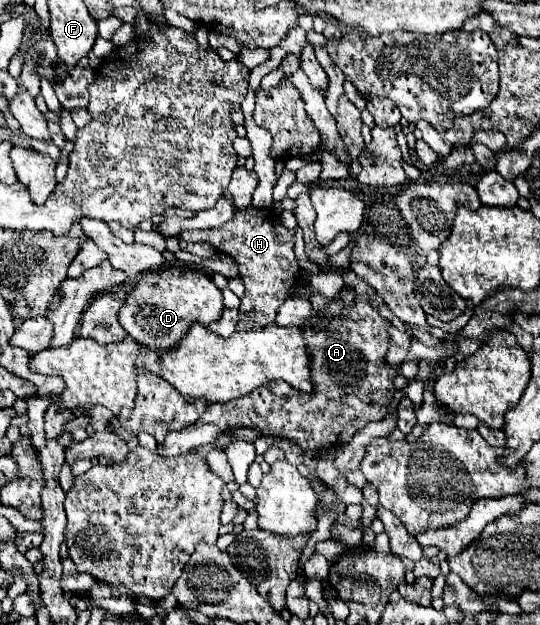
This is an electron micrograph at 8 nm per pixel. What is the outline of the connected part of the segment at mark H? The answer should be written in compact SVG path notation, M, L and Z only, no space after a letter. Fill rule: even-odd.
M247 207L235 213L235 217L223 223L219 229L207 231L185 231L181 233L183 241L205 241L211 243L219 253L229 253L239 263L239 275L245 283L245 297L239 307L239 331L261 329L267 323L275 321L277 309L291 295L293 285L299 281L299 263L293 253L293 231L283 227L275 210ZM241 263L249 273L241 273Z

